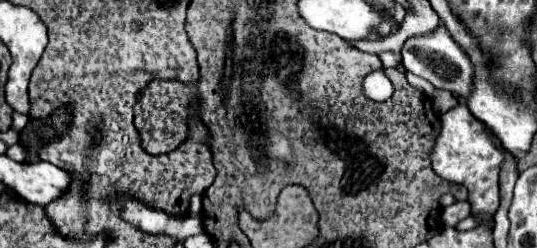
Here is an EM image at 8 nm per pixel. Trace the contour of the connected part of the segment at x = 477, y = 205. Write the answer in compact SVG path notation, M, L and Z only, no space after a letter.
M461 101L457 107L441 115L441 133L431 153L433 169L439 177L463 183L469 189L469 203L473 213L479 217L493 217L499 207L499 165L503 155L495 149L489 135L483 131L483 125L471 115L467 105Z

